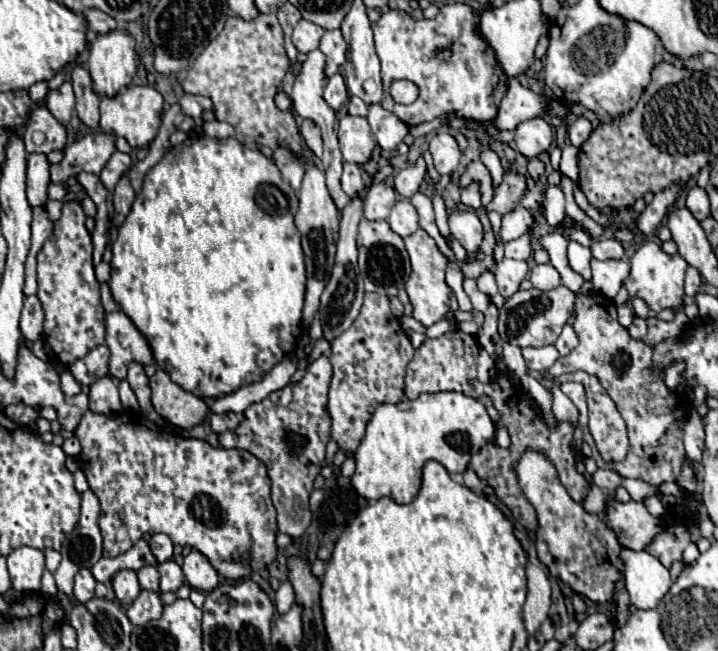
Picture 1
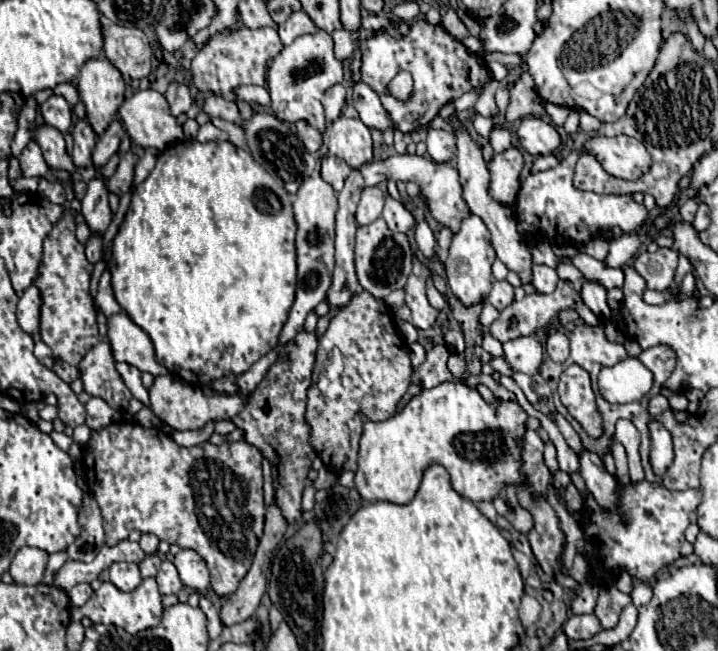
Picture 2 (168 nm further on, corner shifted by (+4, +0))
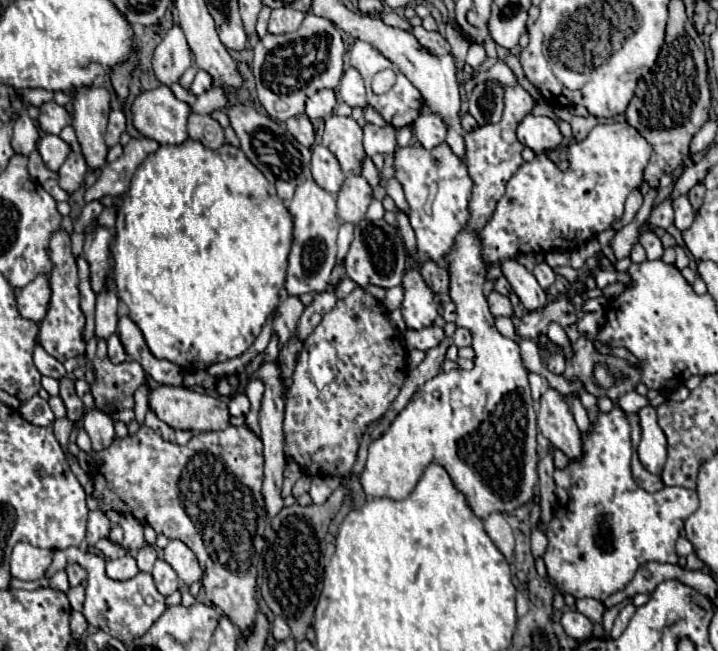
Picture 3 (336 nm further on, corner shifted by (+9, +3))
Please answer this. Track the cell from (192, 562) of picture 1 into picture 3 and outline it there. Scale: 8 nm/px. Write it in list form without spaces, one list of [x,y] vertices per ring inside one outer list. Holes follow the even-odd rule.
[[[170,541],[164,547],[164,561],[174,567],[174,571],[178,573],[178,577],[186,585],[202,579],[202,569],[200,569],[200,565],[196,561],[196,555],[182,541]]]

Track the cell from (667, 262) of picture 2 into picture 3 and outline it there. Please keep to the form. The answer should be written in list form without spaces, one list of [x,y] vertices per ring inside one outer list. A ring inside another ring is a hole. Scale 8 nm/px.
[[[642,229],[638,241],[640,241],[640,245],[646,249],[646,255],[648,255],[650,261],[662,257],[662,251],[664,251],[664,249],[662,249],[662,243],[660,243],[660,239],[656,237],[656,233],[652,233],[652,229]]]

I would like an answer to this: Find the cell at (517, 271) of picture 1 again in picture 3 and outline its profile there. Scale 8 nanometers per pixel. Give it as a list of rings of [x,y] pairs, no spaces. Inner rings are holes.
[[[492,291],[488,295],[488,305],[490,305],[490,313],[494,317],[512,317],[512,313],[514,313],[510,299],[500,295],[500,293],[496,293],[496,291]]]

